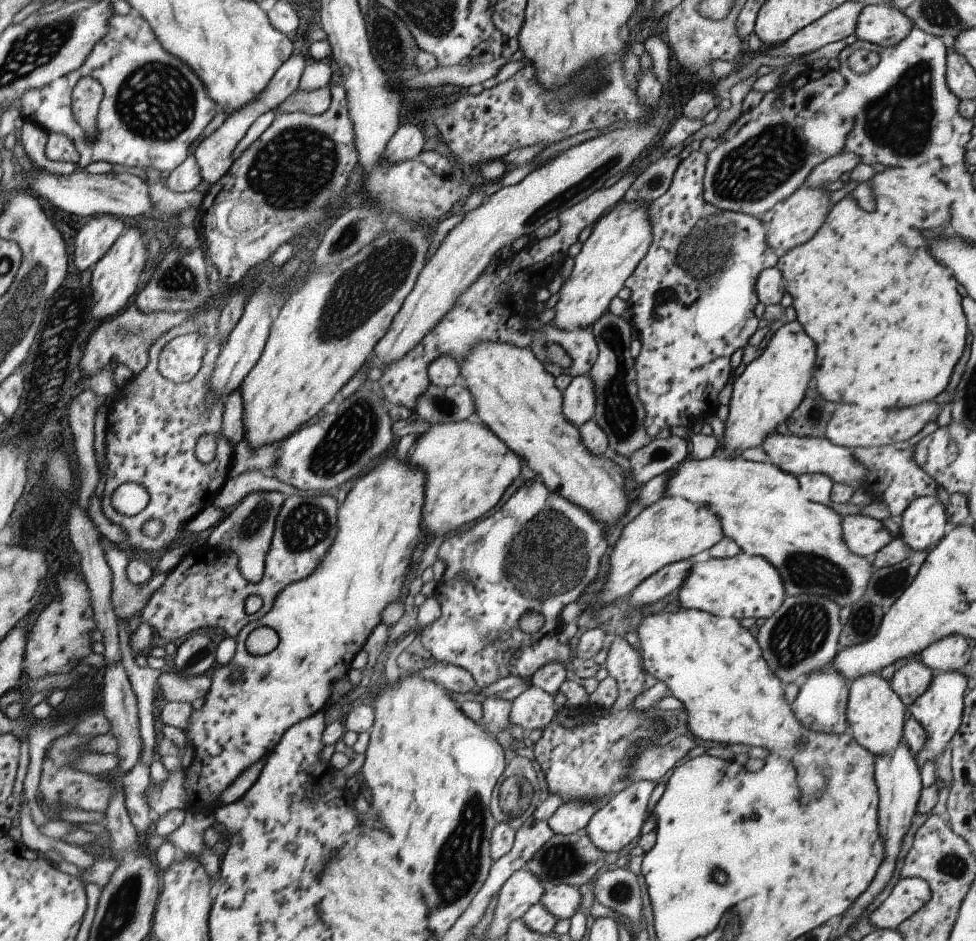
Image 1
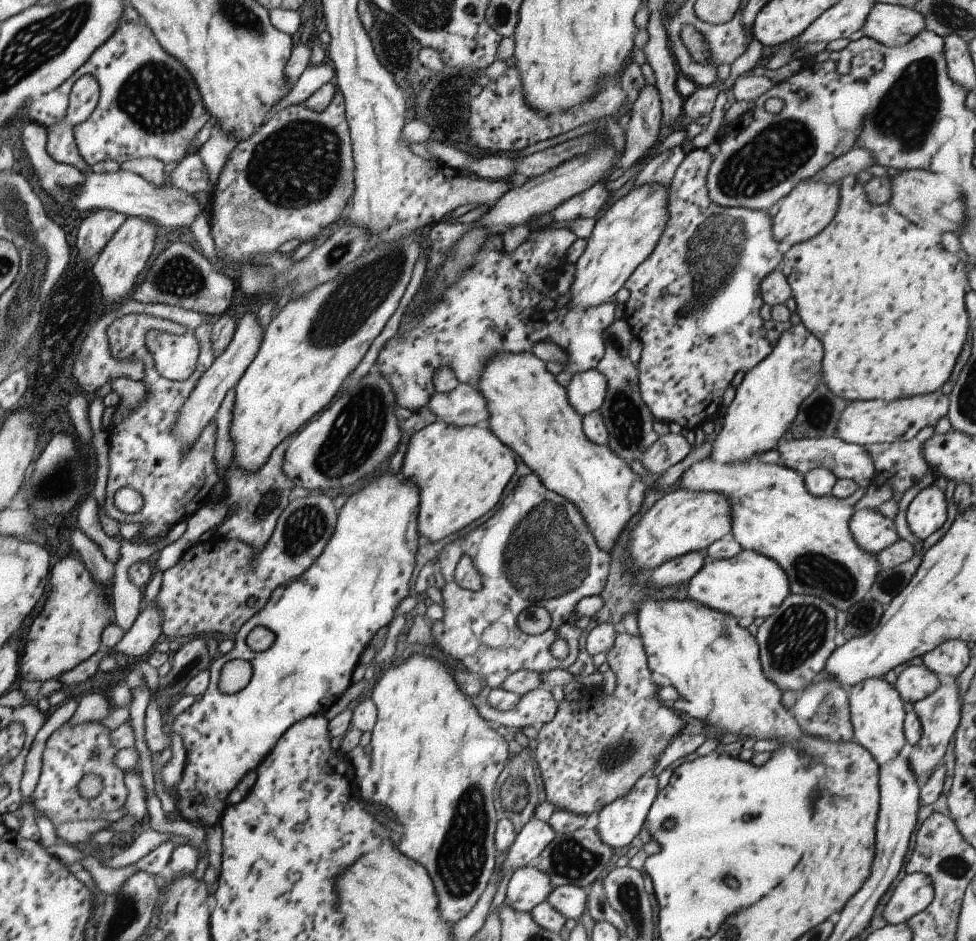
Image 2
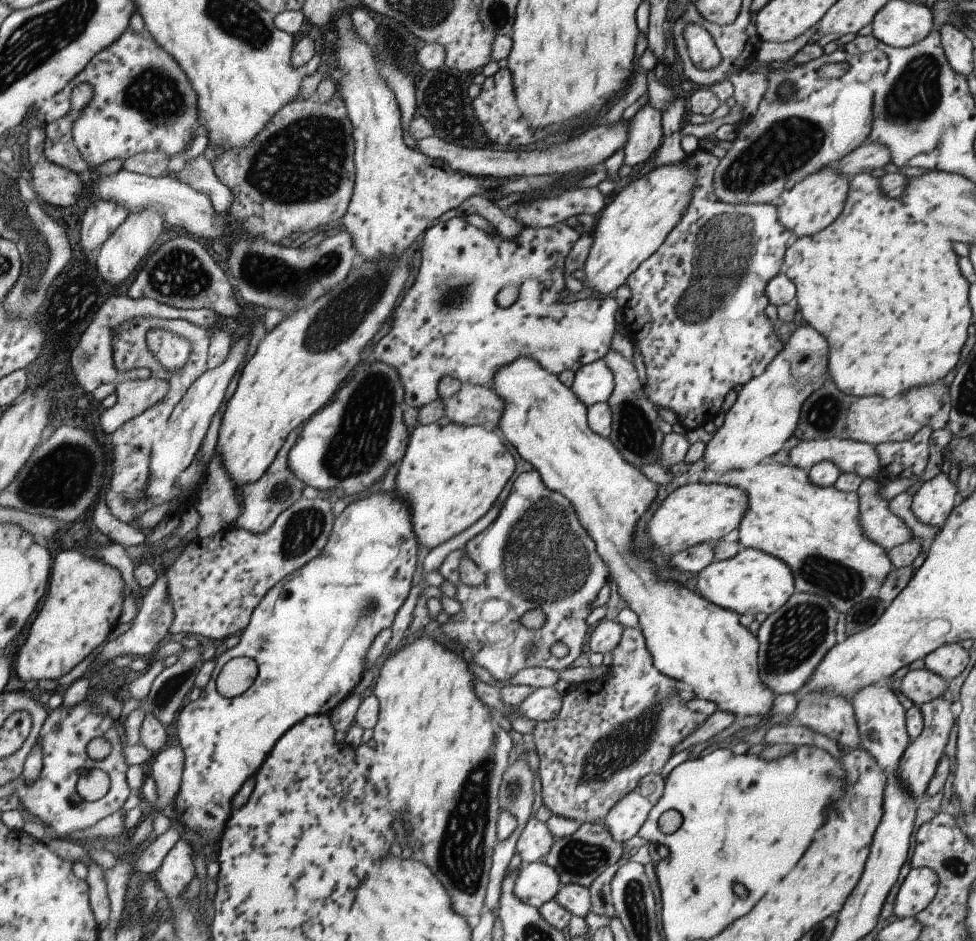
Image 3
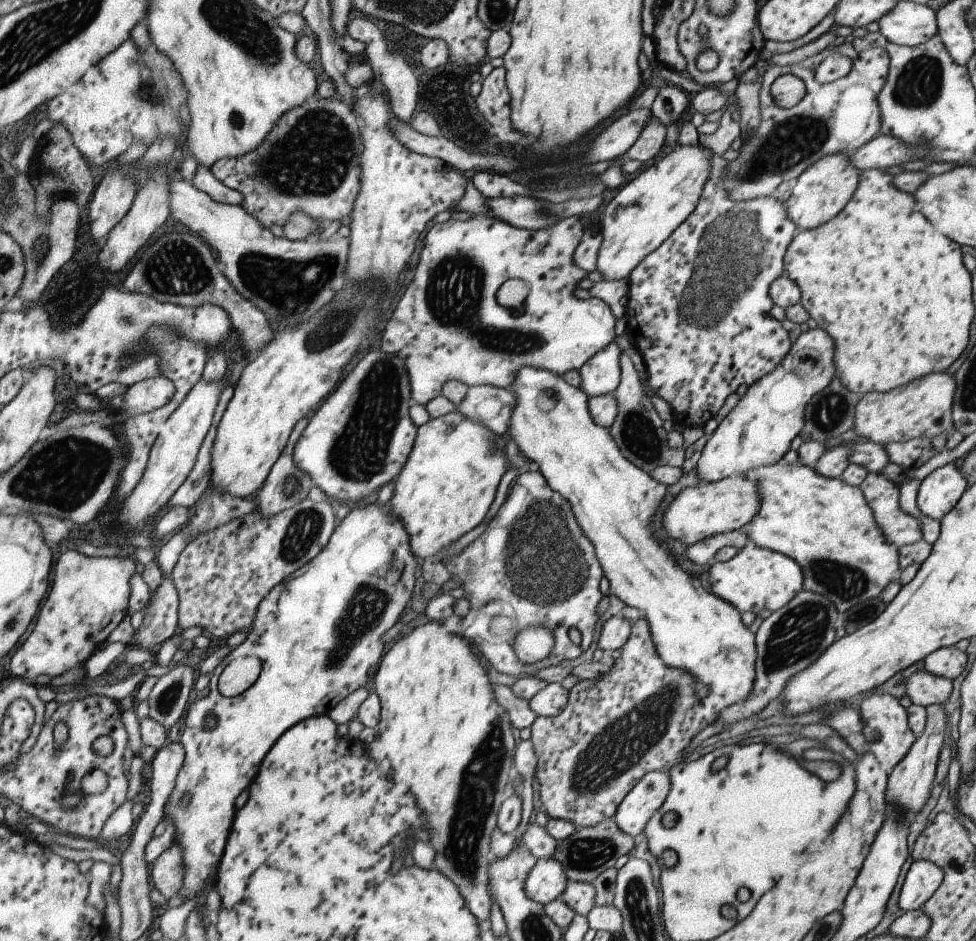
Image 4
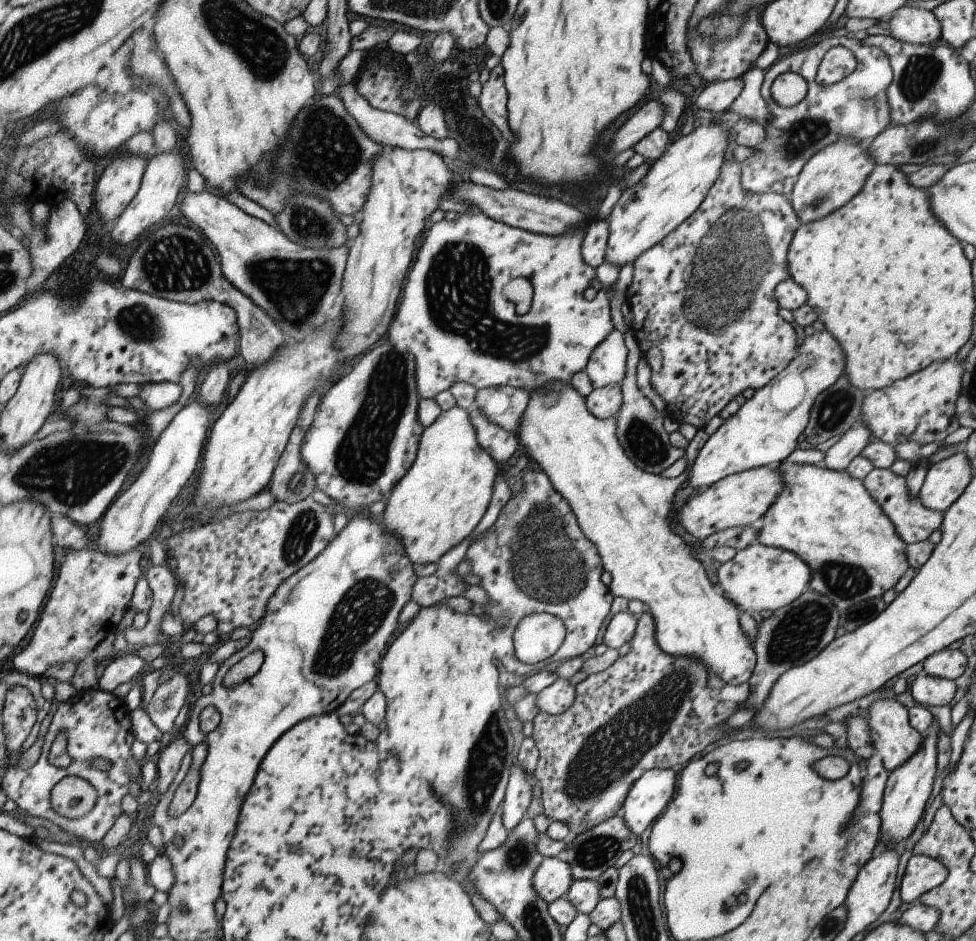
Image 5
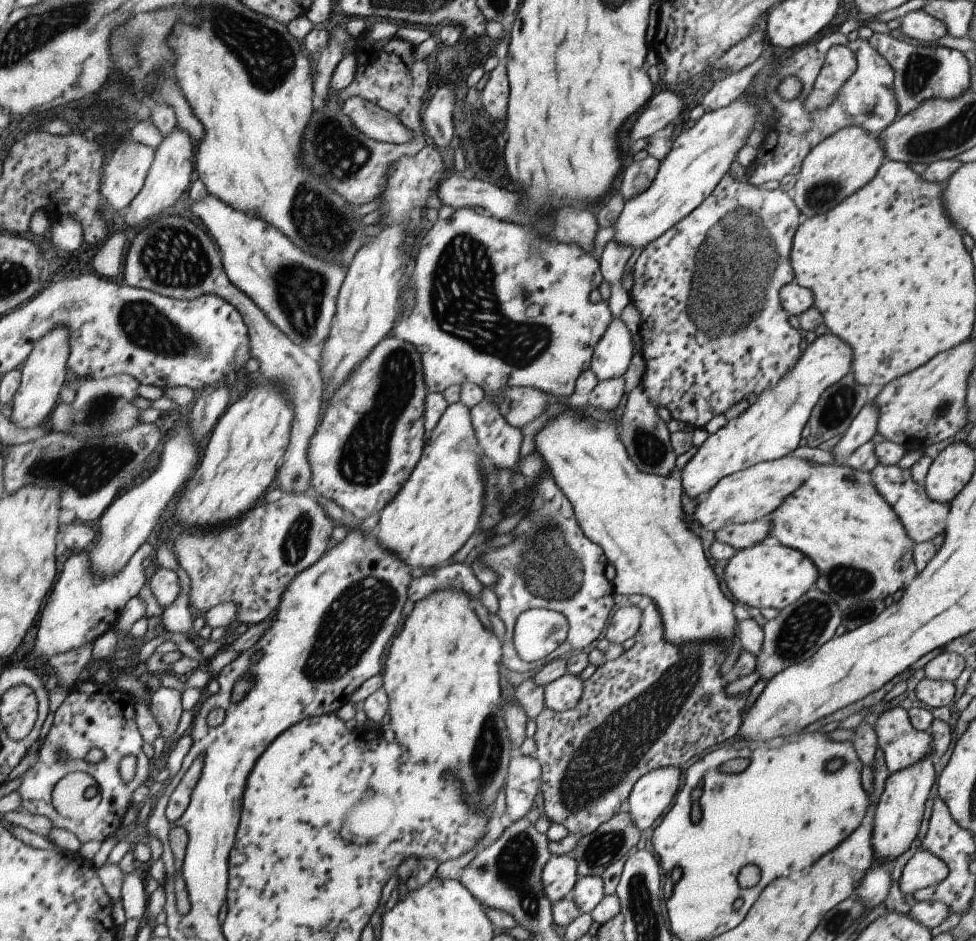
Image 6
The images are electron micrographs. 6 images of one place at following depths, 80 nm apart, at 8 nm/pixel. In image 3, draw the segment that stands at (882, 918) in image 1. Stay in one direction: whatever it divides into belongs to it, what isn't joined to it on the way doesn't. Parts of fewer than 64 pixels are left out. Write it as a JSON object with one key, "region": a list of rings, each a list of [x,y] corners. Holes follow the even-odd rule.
{"region":[[[927,867],[910,868],[896,894],[892,912],[898,918],[915,916],[935,896],[938,878]]]}

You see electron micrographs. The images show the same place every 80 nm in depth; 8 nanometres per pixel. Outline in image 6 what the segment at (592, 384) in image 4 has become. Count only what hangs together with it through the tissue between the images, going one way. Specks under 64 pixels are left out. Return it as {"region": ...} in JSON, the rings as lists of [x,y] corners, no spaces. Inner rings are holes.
{"region":[[[612,316],[592,350],[590,369],[597,380],[621,377],[629,366],[633,348],[629,331],[618,316]]]}

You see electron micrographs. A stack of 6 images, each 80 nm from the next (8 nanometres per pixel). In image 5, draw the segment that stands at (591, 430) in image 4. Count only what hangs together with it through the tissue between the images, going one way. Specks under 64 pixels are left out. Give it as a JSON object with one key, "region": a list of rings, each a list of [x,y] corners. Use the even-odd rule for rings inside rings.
{"region":[[[556,381],[546,383],[539,389],[530,390],[530,399],[517,430],[520,449],[547,474],[553,488],[567,500],[583,536],[595,544],[602,570],[611,574],[608,589],[612,596],[640,600],[650,612],[659,648],[673,656],[694,656],[706,666],[708,674],[717,674],[725,684],[735,686],[747,682],[754,669],[755,653],[739,628],[736,606],[717,585],[709,583],[703,566],[691,554],[689,544],[669,526],[675,491],[687,482],[689,468],[709,435],[697,428],[684,450],[686,468],[674,478],[664,478],[642,471],[627,458],[614,434],[617,414],[619,411],[606,419],[597,418],[586,409],[583,397],[571,385]]]}

